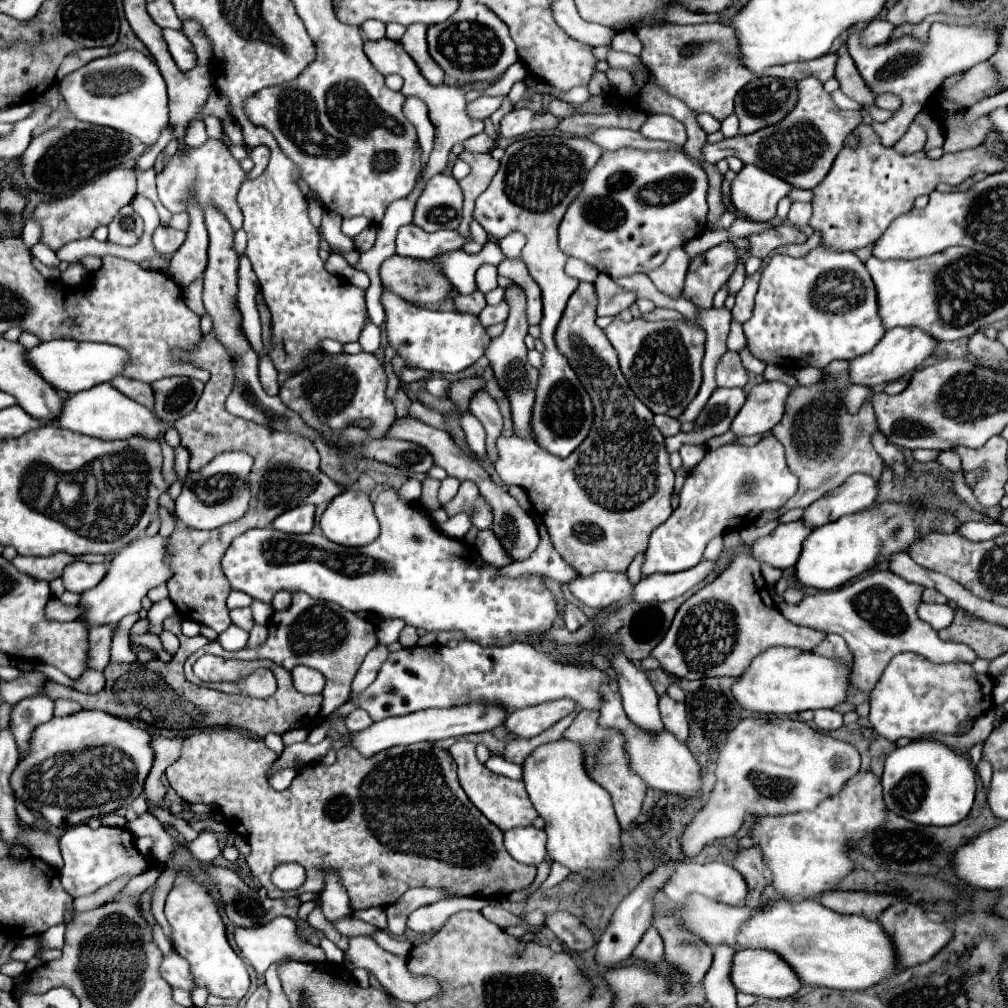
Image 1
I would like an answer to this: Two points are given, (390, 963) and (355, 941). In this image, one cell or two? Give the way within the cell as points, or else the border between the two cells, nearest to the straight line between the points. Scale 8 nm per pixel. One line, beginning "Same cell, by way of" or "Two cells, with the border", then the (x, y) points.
Same cell, by way of (391, 960)

